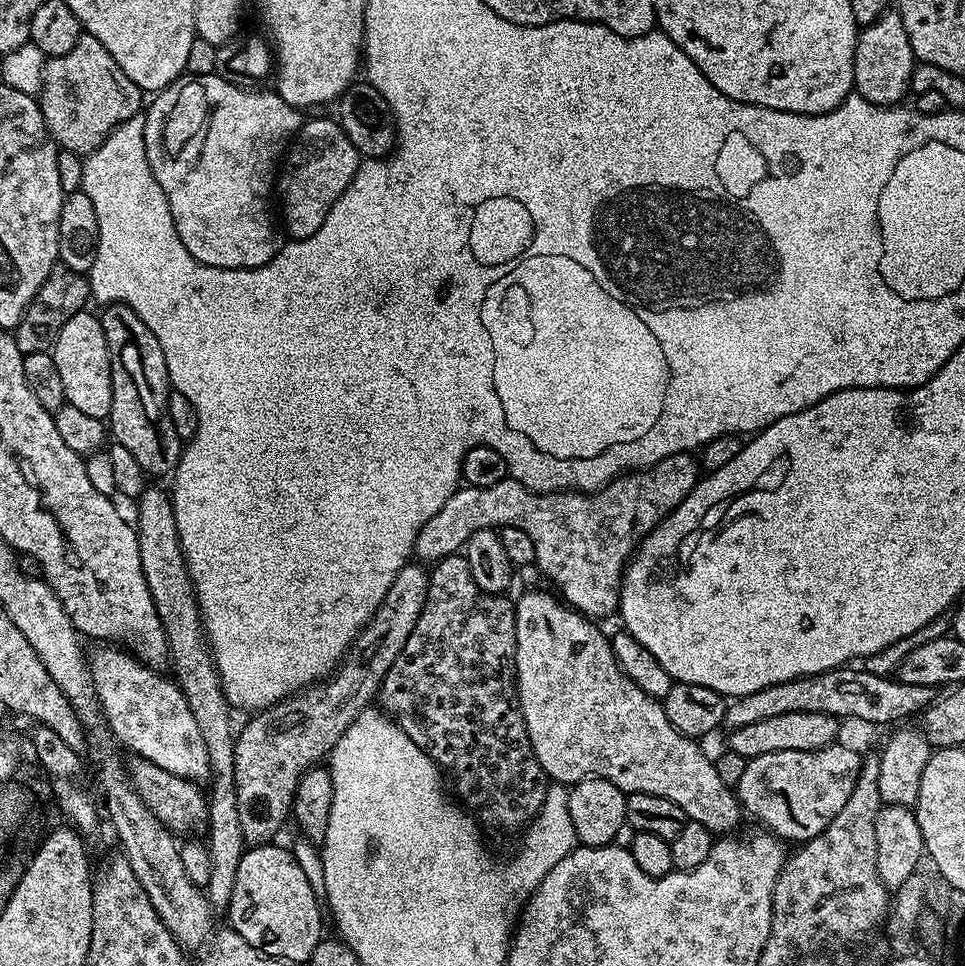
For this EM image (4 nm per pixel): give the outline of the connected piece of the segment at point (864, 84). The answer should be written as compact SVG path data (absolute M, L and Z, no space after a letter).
M899 11L883 12L872 24L859 29L854 50L854 92L866 98L871 104L896 106L904 95L909 95L912 72L916 69L917 58L906 38L906 26L902 26Z

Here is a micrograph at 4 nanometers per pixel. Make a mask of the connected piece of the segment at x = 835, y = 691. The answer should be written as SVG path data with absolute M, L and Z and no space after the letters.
M845 666L790 682L778 682L774 686L766 686L766 690L754 690L754 694L731 697L724 706L723 727L728 730L741 728L762 722L765 718L778 718L778 714L795 712L827 714L837 718L849 716L852 720L865 720L868 724L895 725L907 721L904 719L914 712L923 713L937 696L937 689L930 686L914 686L899 678L870 674L860 666Z

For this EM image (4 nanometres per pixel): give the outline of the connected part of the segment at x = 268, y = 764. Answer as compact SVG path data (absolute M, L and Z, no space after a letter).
M423 563L404 564L402 570L398 570L394 582L390 582L390 590L386 590L386 598L380 603L378 610L368 621L368 625L352 639L352 645L345 650L335 672L319 686L302 688L272 707L255 713L245 722L244 729L241 732L239 729L235 733L234 778L238 798L238 819L242 821L242 834L245 841L268 842L275 837L272 835L283 826L284 819L286 821L289 819L298 778L302 778L306 769L319 765L331 753L338 738L346 734L350 722L354 722L354 718L358 718L358 714L362 714L365 708L377 699L380 684L386 678L386 670L394 666L394 658L402 654L402 646L406 646L406 638L410 638L414 626L418 626L418 614L422 614L422 606L426 606L429 575L429 569Z

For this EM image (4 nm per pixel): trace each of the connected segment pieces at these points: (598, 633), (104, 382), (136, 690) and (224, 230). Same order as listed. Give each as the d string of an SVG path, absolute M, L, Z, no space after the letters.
M539 590L521 591L520 597L515 597L516 606L516 696L520 700L520 713L526 722L526 730L530 738L530 746L542 766L542 770L548 775L549 781L571 786L580 780L586 780L590 776L601 776L603 780L610 781L614 786L618 786L625 794L641 792L642 794L654 794L658 798L666 798L674 802L674 806L682 806L682 810L688 815L689 820L702 822L706 830L713 834L732 834L740 824L742 817L742 805L733 789L722 778L718 778L713 757L707 756L699 748L697 741L691 736L682 734L672 725L670 718L666 718L666 710L663 703L655 700L650 694L638 687L618 666L618 662L612 653L611 639L599 628L599 623L593 622L589 617L569 606L563 599L551 596L548 592L538 592Z
M85 310L74 314L74 318L70 318L66 326L62 326L62 334L58 334L51 353L54 366L58 366L62 386L66 389L66 402L85 414L90 414L90 418L107 421L112 405L110 358L100 317L96 314L91 316L90 312Z
M101 648L104 649L89 657L88 663L109 733L117 736L133 752L133 757L149 760L154 766L187 780L207 781L212 767L206 744L189 703L175 681L160 676L159 671L141 664L123 649Z
M220 74L211 76L193 76L181 78L168 88L155 93L151 97L152 105L148 112L143 113L144 117L144 141L146 142L146 158L150 162L150 170L162 186L162 194L166 194L166 202L170 206L170 214L174 218L174 226L178 230L178 238L182 238L182 246L190 250L190 254L198 262L215 268L257 268L273 263L278 255L278 239L276 240L276 228L268 224L268 199L273 199L274 185L278 180L278 165L285 155L286 149L291 145L295 135L300 131L302 123L301 109L290 106L279 92L247 92L228 80L223 80Z

